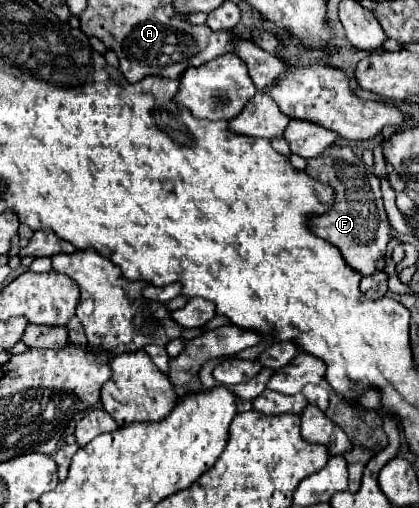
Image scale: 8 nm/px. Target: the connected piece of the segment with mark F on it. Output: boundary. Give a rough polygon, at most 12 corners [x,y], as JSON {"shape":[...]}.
{"shape":[[349,146],[305,170],[333,190],[309,218],[359,274],[383,270],[393,226],[379,180]]}

